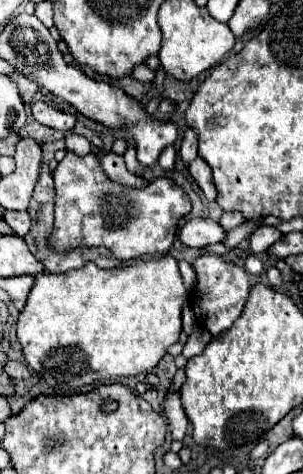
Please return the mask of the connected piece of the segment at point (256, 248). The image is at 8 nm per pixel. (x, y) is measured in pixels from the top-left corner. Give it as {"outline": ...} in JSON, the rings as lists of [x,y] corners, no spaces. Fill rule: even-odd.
{"outline":[[[259,226],[253,234],[251,234],[251,252],[253,254],[263,254],[267,252],[283,234],[275,228],[275,226]]]}

